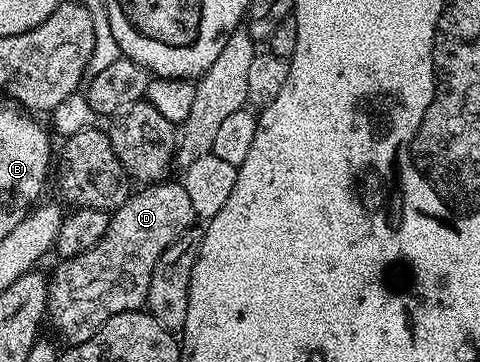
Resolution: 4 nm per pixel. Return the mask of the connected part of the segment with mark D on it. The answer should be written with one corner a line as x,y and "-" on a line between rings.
165,180
159,184
148,184
140,191
129,193
126,204
111,211
106,228
106,236
90,248
90,252
82,252
73,258
63,259
53,274
48,278
47,321
65,338
65,343
75,344
90,340
110,316
118,316
118,312
139,310
147,303
150,292
150,276
154,276
154,264
158,264
158,256
166,252
166,248
180,234
193,229
197,221
194,207
190,205
190,195
179,181

